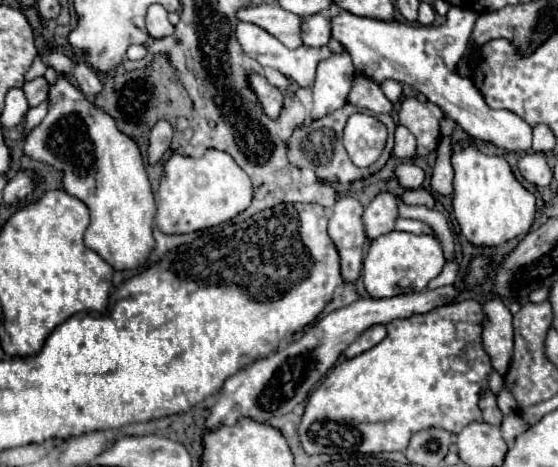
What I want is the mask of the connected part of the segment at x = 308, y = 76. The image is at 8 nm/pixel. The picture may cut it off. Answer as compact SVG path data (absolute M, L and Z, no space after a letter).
M240 23L236 29L236 37L242 45L242 49L256 59L262 67L272 67L280 73L284 73L286 77L294 79L300 87L312 87L314 85L314 77L316 77L316 67L318 61L324 61L326 57L330 57L330 49L328 47L298 47L298 49L286 49L276 37L270 37L270 33L266 33L262 27L254 25L254 23Z

